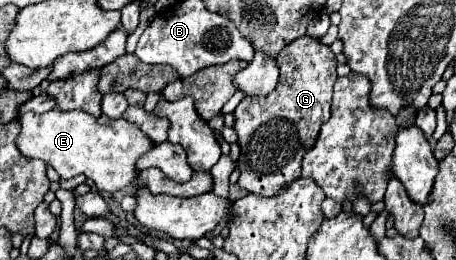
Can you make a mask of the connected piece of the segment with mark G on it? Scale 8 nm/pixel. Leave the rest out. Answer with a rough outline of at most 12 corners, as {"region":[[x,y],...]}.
{"region":[[279,52],[277,88],[235,108],[237,184],[277,196],[331,116],[335,54]]}

